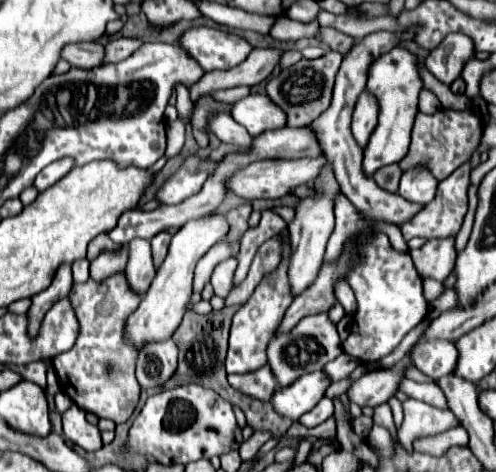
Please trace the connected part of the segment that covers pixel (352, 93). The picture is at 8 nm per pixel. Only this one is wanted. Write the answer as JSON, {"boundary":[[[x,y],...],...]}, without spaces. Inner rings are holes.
{"boundary":[[[374,32],[368,34],[366,38],[362,38],[360,42],[356,42],[350,52],[344,56],[342,66],[336,74],[336,84],[334,84],[334,96],[332,96],[332,104],[330,108],[316,118],[316,124],[310,124],[312,134],[316,136],[320,150],[324,156],[328,156],[328,160],[332,160],[334,172],[336,172],[336,180],[340,184],[340,192],[344,196],[348,196],[348,200],[366,216],[366,218],[374,218],[374,220],[386,220],[386,222],[394,222],[394,224],[402,224],[404,220],[408,220],[408,216],[412,216],[412,212],[418,212],[422,206],[412,204],[408,200],[404,200],[398,194],[386,192],[382,190],[374,180],[366,178],[362,172],[362,148],[358,146],[358,142],[352,136],[350,130],[350,116],[352,116],[352,108],[356,104],[356,98],[360,96],[360,92],[366,88],[366,80],[368,80],[368,70],[370,64],[380,58],[382,54],[390,52],[400,40],[408,40],[408,36],[400,36],[400,34],[392,34],[392,32]]]}

